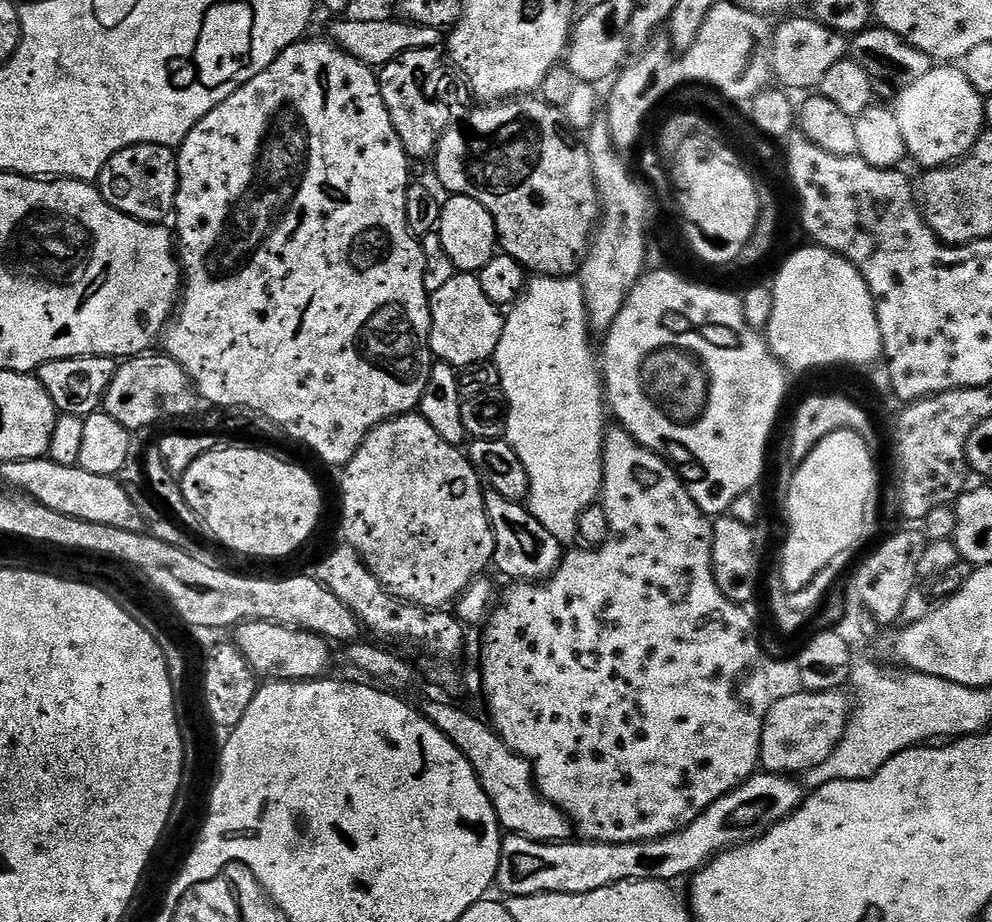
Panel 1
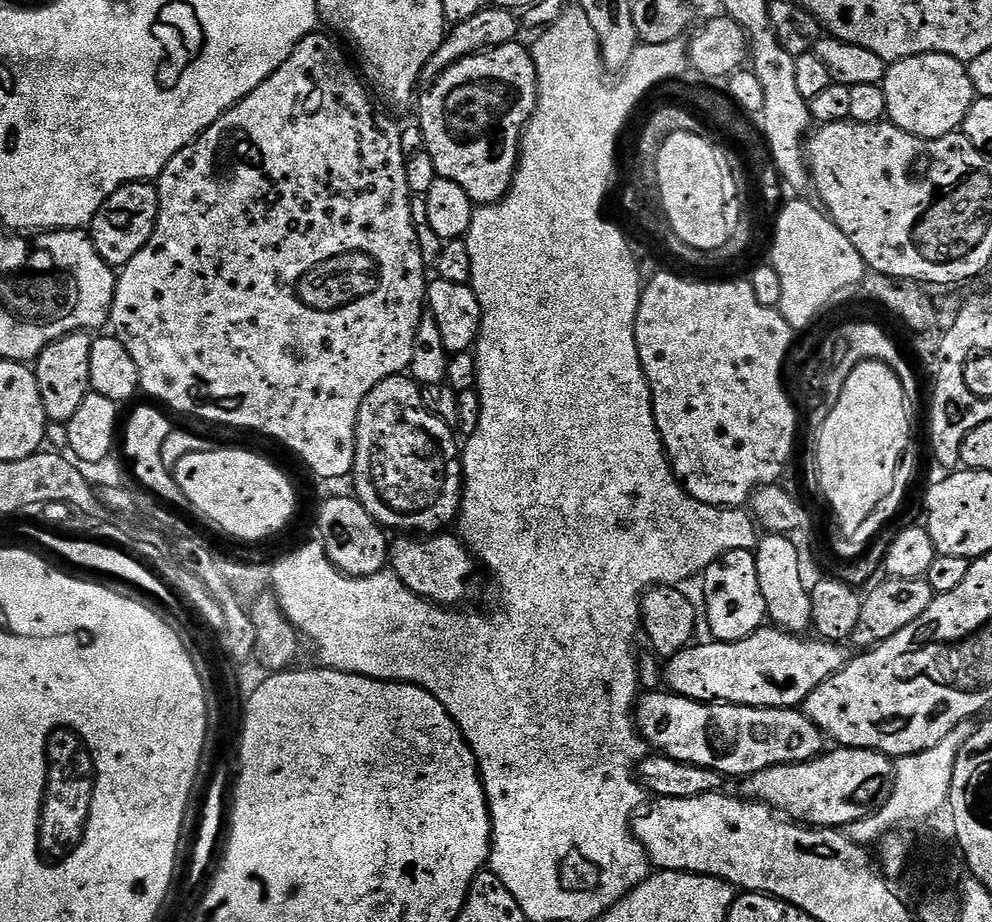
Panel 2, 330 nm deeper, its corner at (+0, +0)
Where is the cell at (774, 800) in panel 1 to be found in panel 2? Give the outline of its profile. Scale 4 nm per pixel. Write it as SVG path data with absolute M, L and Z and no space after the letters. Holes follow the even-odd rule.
M836 746L831 750L801 764L774 766L747 777L743 781L743 795L769 804L793 822L813 828L840 830L862 818L873 816L894 790L895 763L875 748Z

